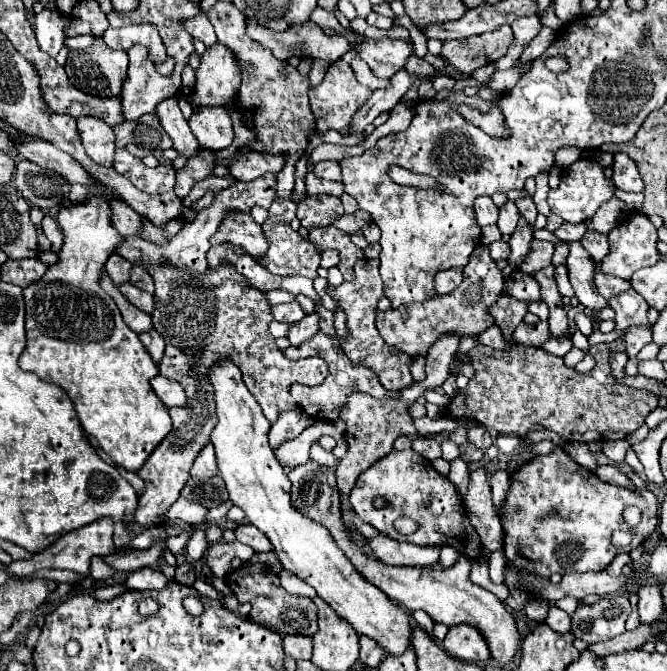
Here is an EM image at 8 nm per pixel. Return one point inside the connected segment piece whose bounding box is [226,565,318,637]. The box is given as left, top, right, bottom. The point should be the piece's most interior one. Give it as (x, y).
(272, 606)

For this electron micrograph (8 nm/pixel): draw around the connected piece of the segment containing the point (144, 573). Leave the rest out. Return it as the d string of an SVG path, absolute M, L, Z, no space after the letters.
M156 567L138 569L126 579L126 587L136 591L154 591L154 589L164 589L166 585L168 585L168 579Z

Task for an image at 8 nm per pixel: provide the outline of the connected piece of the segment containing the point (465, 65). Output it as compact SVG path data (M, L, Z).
M502 25L490 33L474 35L468 39L444 41L442 55L464 73L472 73L478 67L494 63L502 59L514 41L514 33L510 25Z

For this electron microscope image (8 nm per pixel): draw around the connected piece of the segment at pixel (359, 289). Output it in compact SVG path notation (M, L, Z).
M360 259L354 265L354 273L356 273L354 281L342 283L336 289L328 289L328 293L332 295L332 299L338 299L340 307L344 309L344 313L348 317L350 337L348 339L342 339L342 347L344 347L346 355L354 363L360 363L364 367L370 367L378 375L380 383L386 389L396 391L396 389L408 387L414 381L412 375L410 375L410 371L408 371L412 359L406 353L402 353L400 349L394 349L394 347L386 345L386 341L378 335L378 329L374 325L376 305L378 305L380 297L384 295L384 291L382 291L382 279L380 279L380 273L378 273L378 259Z

